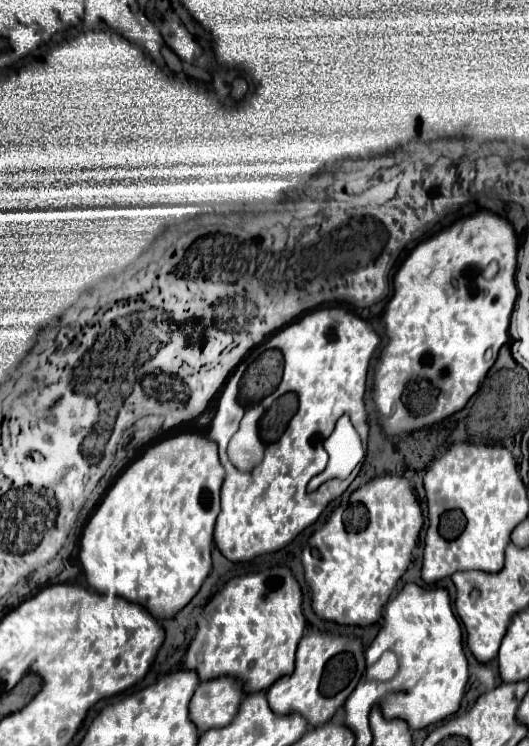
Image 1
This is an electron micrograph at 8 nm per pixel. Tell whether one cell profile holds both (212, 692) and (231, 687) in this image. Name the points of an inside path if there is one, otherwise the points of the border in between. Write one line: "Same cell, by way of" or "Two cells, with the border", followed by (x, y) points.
Same cell, by way of (225, 684)

